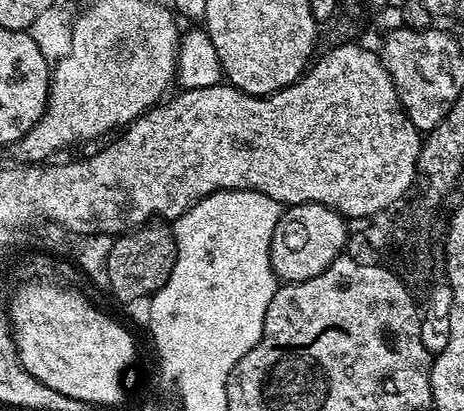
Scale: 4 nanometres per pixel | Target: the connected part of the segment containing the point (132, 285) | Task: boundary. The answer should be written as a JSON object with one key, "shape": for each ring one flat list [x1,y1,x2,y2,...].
{"shape":[[147,223,139,229,132,229,121,234,115,240,108,255,107,282,108,289,122,301,138,301,149,298,172,275,176,263,176,243,174,230,166,223]]}

